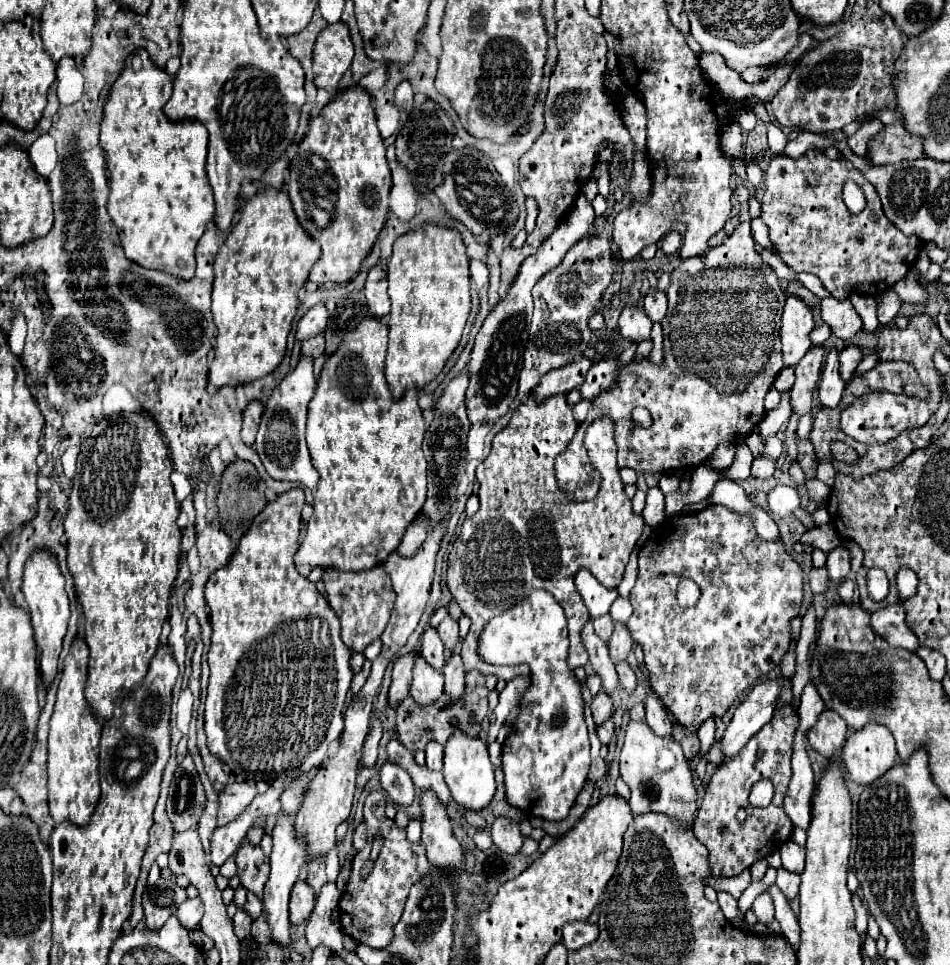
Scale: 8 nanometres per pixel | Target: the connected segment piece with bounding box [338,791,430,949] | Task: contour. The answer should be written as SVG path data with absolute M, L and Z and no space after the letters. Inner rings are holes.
M372 791L364 803L364 819L368 827L368 845L364 851L360 851L352 861L352 873L346 883L344 899L340 899L338 913L340 913L340 925L346 935L350 935L356 943L368 945L372 949L384 949L392 941L392 929L396 921L400 921L404 911L404 901L408 899L408 889L428 873L428 859L424 853L422 843L412 843L406 839L406 831L402 831L398 825L394 825L392 819L386 817L386 795L382 791ZM374 835L382 837L382 849L374 863L372 875L368 879L360 877L362 865L368 861L372 839Z

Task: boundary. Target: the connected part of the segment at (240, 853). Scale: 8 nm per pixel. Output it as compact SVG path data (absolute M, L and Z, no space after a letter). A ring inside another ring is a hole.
M242 839L234 853L234 859L242 887L252 891L262 901L262 891L270 873L270 865L264 863L266 857L262 849L258 845L250 845L248 839Z

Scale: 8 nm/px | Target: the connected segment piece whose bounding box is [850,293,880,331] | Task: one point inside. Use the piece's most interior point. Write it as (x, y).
(864, 305)

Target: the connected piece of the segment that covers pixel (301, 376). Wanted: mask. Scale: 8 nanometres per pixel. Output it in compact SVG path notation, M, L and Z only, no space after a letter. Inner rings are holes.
M300 357L296 369L290 371L270 395L270 401L264 409L262 423L258 429L256 447L254 447L260 455L260 461L266 467L266 473L272 479L296 481L306 485L308 489L318 487L318 471L314 469L306 447L306 413L308 413L308 401L312 399L314 389L316 389L316 381L312 373L312 359Z

